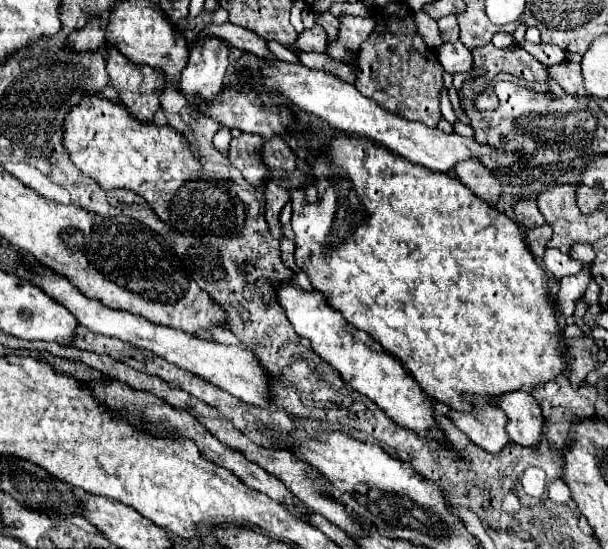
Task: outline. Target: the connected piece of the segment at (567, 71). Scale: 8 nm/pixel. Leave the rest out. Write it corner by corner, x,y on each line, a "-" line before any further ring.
570,60
558,64
558,66
550,66
548,68
550,76
566,90
566,94
570,96
590,96
582,84
582,76
580,76
580,64
574,64

